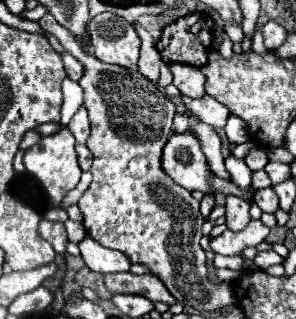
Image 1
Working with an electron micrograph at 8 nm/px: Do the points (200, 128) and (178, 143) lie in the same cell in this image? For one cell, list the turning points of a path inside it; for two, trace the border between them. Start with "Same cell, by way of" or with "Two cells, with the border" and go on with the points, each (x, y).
Two cells, with the border (193, 131), (201, 143), (201, 148), (214, 175), (230, 180)

